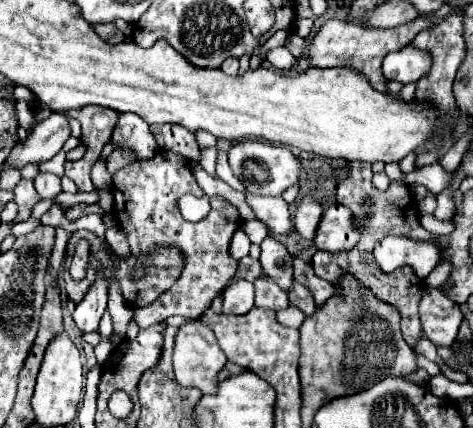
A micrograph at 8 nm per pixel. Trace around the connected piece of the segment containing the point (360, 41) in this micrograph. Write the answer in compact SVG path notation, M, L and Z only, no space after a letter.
M415 18L403 26L397 26L397 28L365 28L365 26L359 26L351 20L327 20L319 30L317 34L313 36L311 44L307 46L307 60L311 62L311 66L319 66L319 68L333 68L333 66L345 66L345 68L353 68L353 70L359 70L363 72L373 88L377 88L379 92L389 92L387 90L387 84L389 80L383 78L383 70L381 70L381 62L383 58L391 52L391 50L399 50L403 48L405 44L409 44L417 32L433 26L435 22L439 22L441 18L435 18L435 20L427 20L427 18Z

